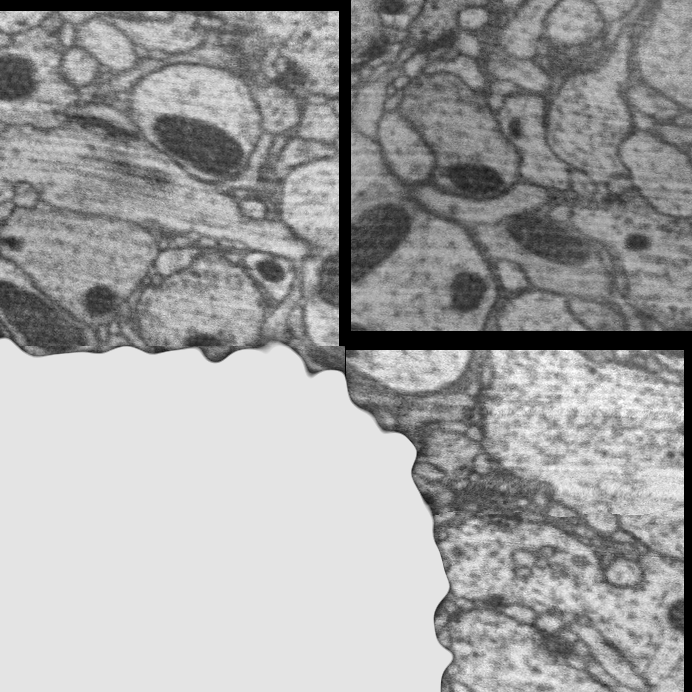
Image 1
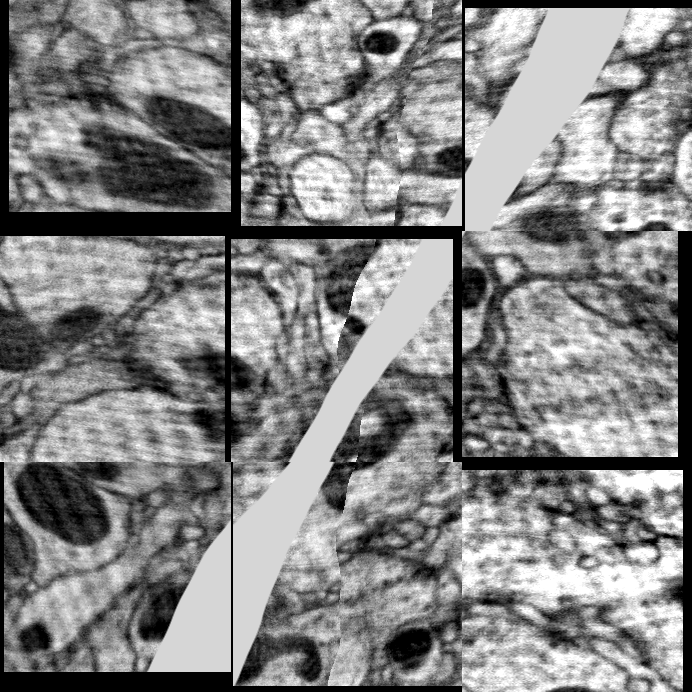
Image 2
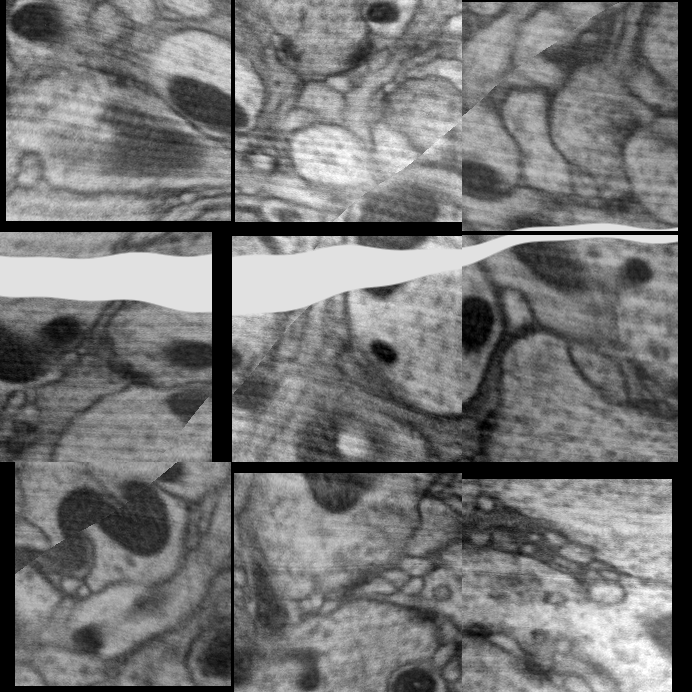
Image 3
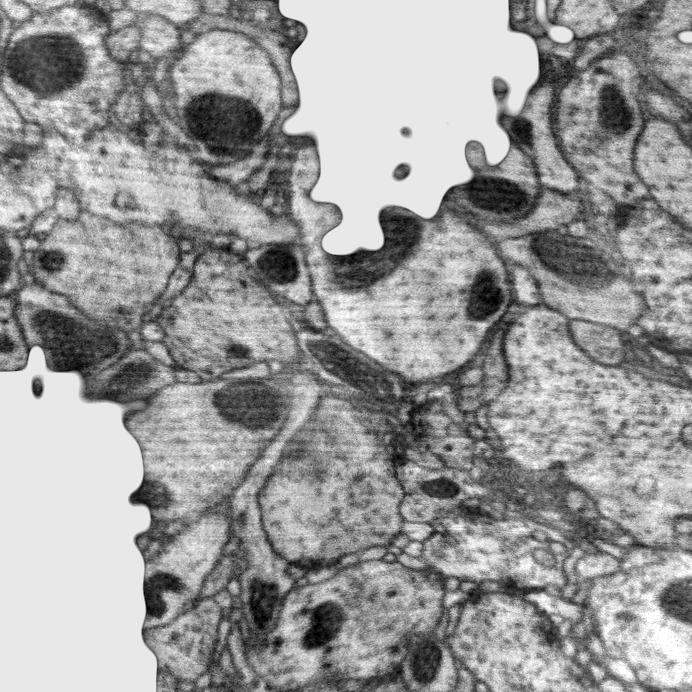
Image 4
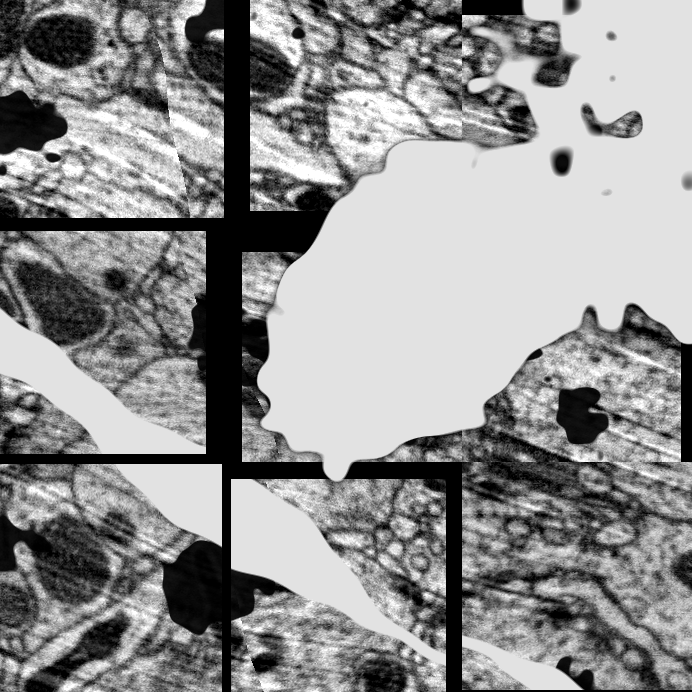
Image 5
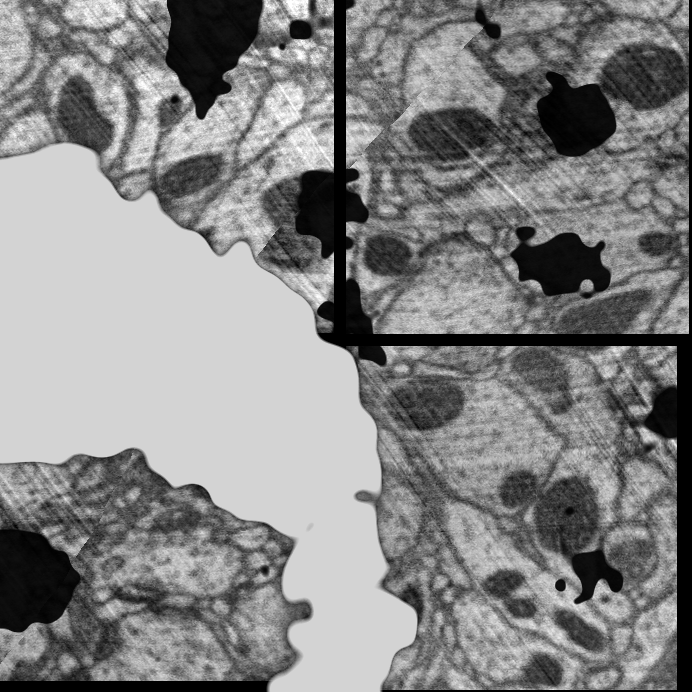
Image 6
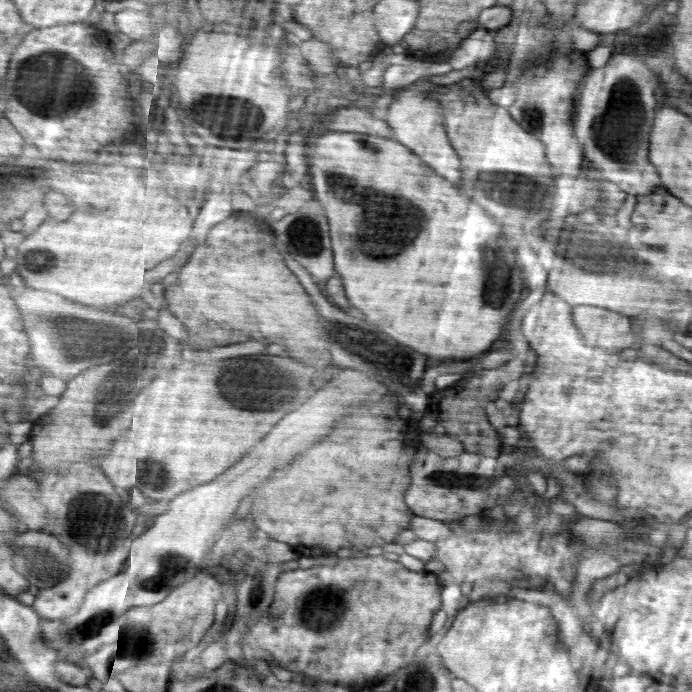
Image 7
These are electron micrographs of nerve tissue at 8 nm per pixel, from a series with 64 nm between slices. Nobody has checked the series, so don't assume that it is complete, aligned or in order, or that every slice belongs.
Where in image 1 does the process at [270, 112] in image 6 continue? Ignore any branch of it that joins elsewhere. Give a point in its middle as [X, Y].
[402, 146]

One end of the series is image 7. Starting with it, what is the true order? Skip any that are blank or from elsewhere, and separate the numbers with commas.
7, 6, 4, 5, 1, 3, 2

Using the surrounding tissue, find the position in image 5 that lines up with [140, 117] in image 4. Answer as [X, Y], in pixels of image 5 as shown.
[156, 95]

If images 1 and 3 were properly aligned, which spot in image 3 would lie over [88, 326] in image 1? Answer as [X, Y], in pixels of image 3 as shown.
[55, 349]

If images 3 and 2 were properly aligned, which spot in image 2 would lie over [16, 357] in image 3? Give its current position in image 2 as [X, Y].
[27, 345]

